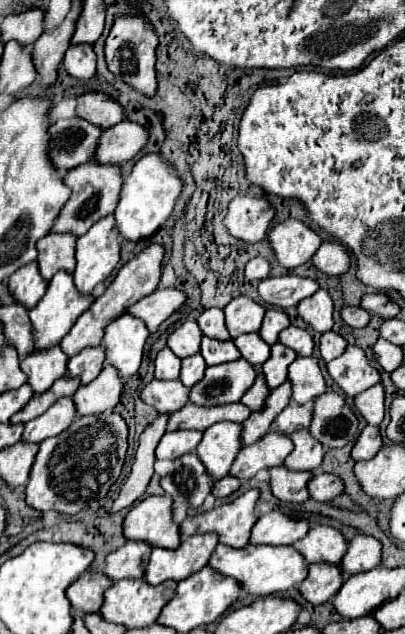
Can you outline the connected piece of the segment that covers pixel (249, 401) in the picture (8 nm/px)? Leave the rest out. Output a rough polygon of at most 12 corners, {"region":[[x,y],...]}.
{"region":[[260,373],[246,391],[242,403],[252,411],[262,409],[268,399],[268,385]]}

